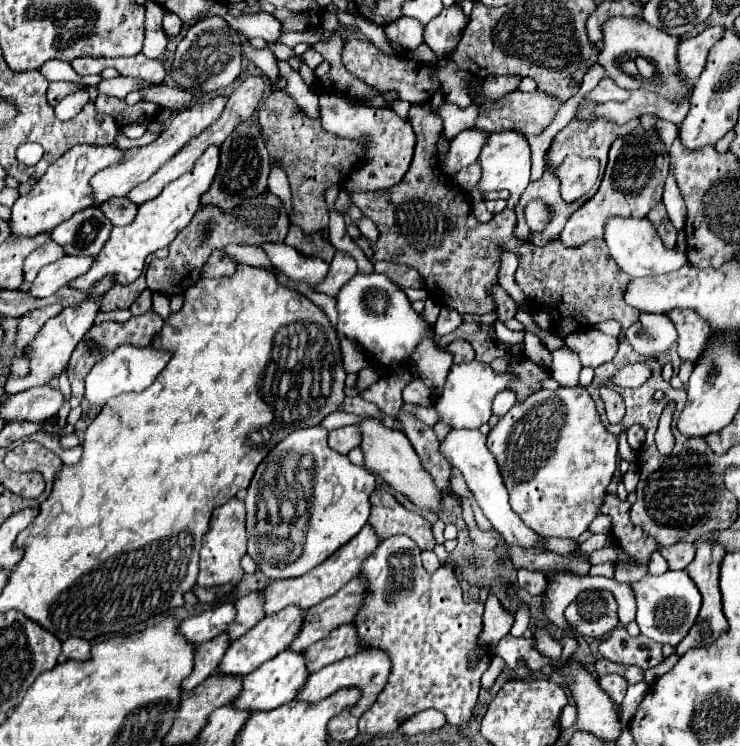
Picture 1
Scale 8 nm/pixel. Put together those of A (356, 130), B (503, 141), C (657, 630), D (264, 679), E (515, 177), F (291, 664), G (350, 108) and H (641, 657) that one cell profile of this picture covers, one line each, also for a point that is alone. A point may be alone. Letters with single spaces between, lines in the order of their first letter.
A G
B E
C
D F
H

